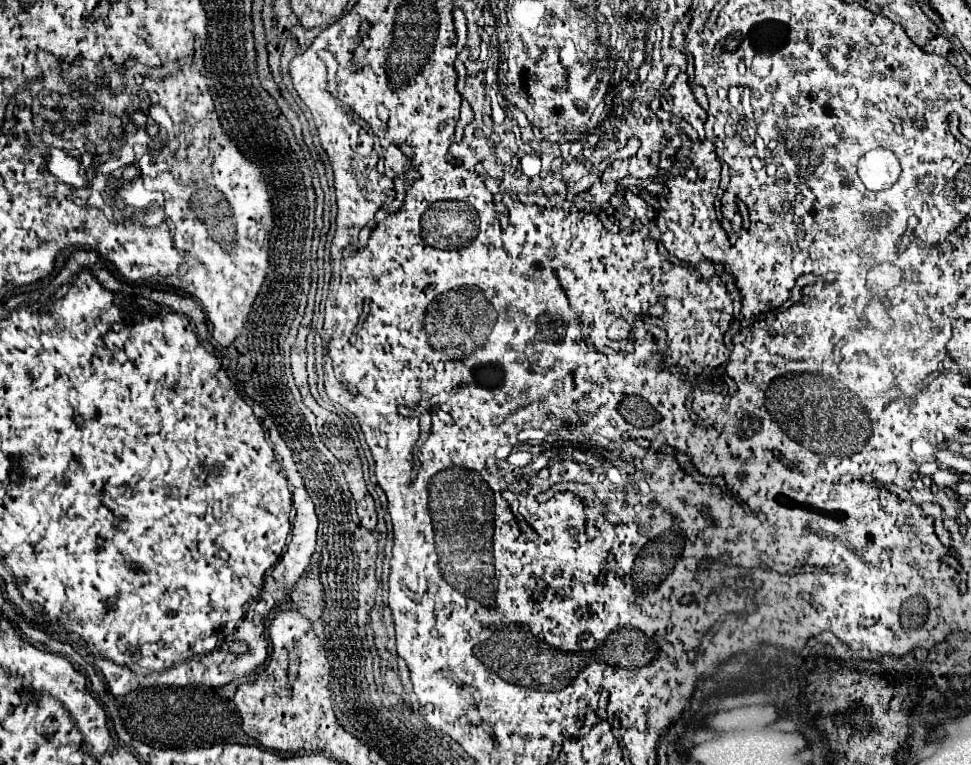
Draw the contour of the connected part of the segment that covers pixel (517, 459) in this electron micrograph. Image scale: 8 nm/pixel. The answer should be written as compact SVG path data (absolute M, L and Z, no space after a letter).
M512 451L505 462L512 467L522 468L532 460L532 453L529 451Z

